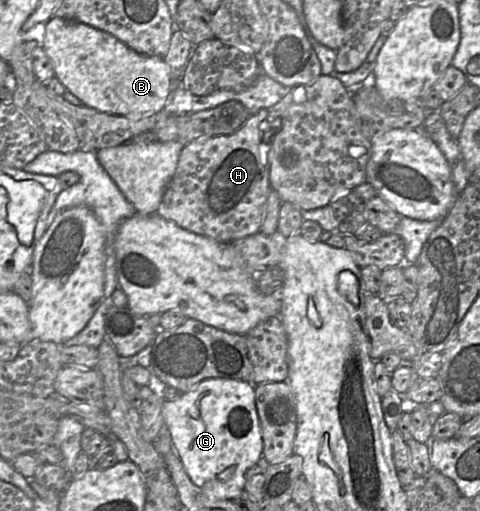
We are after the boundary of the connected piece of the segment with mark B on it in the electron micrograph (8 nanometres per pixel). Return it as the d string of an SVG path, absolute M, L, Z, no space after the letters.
M52 16L45 27L42 48L51 61L55 77L85 106L120 116L147 116L161 112L174 90L169 66L163 58L149 57L130 49L115 36L90 25Z

